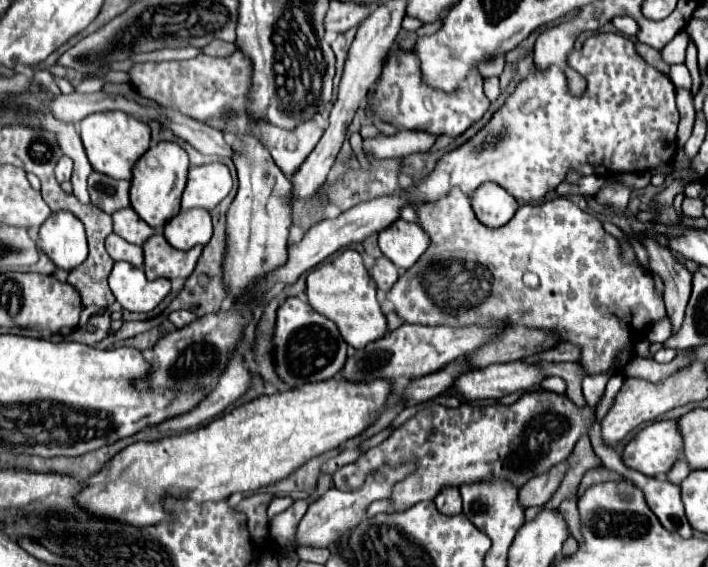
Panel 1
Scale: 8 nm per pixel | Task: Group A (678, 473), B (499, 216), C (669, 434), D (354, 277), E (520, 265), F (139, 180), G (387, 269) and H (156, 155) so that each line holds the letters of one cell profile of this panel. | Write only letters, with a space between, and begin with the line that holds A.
A
B
C
D
E
F H
G

